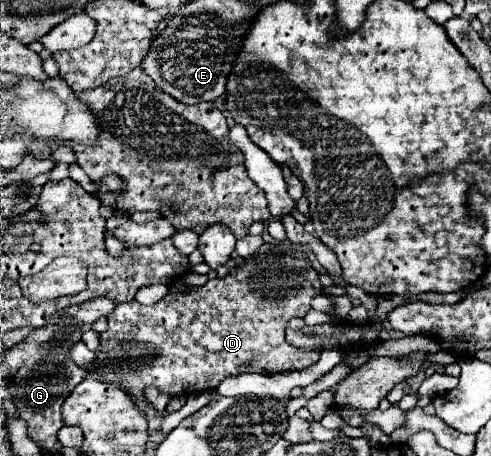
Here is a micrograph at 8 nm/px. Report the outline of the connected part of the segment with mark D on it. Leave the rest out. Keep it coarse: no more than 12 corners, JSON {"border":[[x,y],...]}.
{"border":[[303,247],[107,315],[99,381],[177,397],[319,353],[285,325],[323,291]]}

